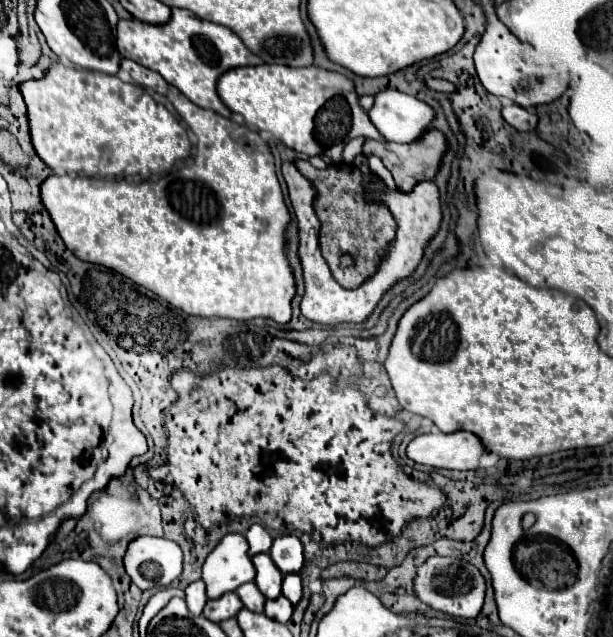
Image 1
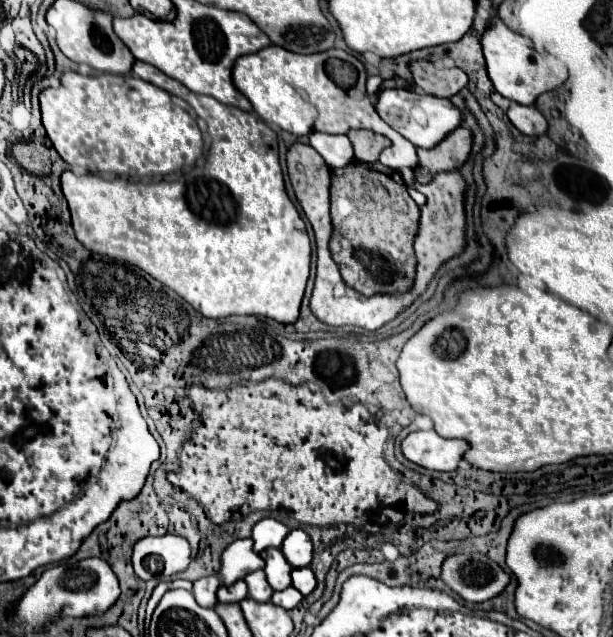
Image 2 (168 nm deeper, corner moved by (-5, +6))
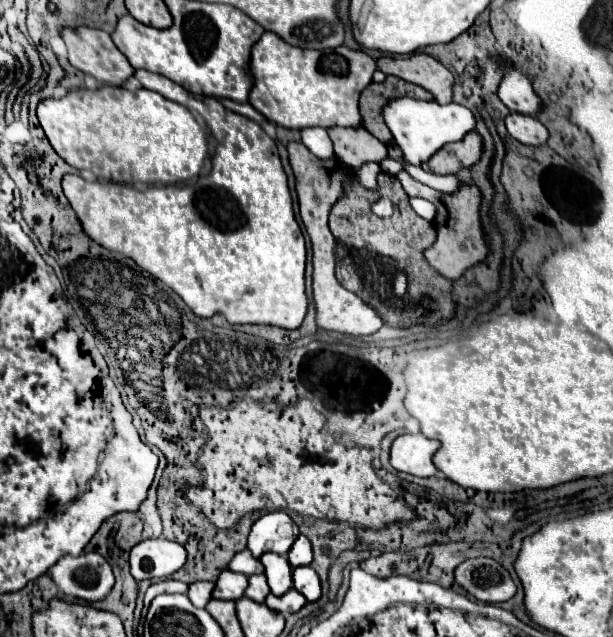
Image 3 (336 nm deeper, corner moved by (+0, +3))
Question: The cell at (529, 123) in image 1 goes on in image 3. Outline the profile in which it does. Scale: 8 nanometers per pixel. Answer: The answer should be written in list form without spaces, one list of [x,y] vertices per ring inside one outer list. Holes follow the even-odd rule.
[[[510,112],[506,116],[506,128],[512,138],[528,146],[542,146],[548,140],[546,126],[536,116],[530,116],[530,114]]]

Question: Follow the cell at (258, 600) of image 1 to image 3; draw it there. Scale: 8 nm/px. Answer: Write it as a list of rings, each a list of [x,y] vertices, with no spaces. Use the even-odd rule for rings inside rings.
[[[256,574],[256,576],[250,576],[248,582],[250,582],[250,584],[248,584],[244,596],[252,598],[254,602],[264,602],[264,598],[266,598],[268,592],[270,592],[270,588],[268,588],[268,584],[266,584],[266,576],[264,576],[264,574]]]

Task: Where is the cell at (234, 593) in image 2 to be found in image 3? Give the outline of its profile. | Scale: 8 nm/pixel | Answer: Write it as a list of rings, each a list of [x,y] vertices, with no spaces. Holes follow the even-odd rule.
[[[224,570],[216,582],[212,596],[220,600],[238,600],[244,596],[246,586],[248,586],[248,578],[244,574]]]

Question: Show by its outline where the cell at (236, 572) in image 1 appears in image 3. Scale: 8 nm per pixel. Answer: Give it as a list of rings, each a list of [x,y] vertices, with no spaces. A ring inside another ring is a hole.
[[[242,550],[232,558],[232,562],[228,564],[228,570],[240,572],[244,576],[252,576],[252,574],[262,574],[264,566],[260,560],[254,560],[254,556],[248,550]]]

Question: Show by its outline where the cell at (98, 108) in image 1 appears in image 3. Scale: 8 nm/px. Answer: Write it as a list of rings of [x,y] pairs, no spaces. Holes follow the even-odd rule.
[[[104,84],[98,90],[78,88],[62,98],[46,98],[38,104],[38,120],[46,132],[56,154],[78,170],[92,170],[96,176],[112,182],[134,184],[134,182],[162,182],[176,184],[196,176],[208,154],[206,134],[202,126],[194,120],[190,110],[182,104],[176,104],[154,90],[140,88],[130,92],[122,86]]]

